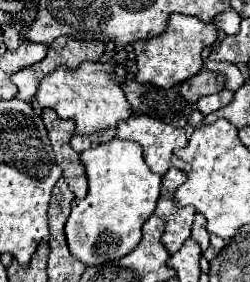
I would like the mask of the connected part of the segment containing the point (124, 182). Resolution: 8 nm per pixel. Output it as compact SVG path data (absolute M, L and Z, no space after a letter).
M113 138L83 152L81 160L87 170L89 192L83 200L71 202L65 236L75 258L85 266L97 266L123 258L141 242L141 226L159 200L161 176L151 172L143 158L143 148L131 140Z

